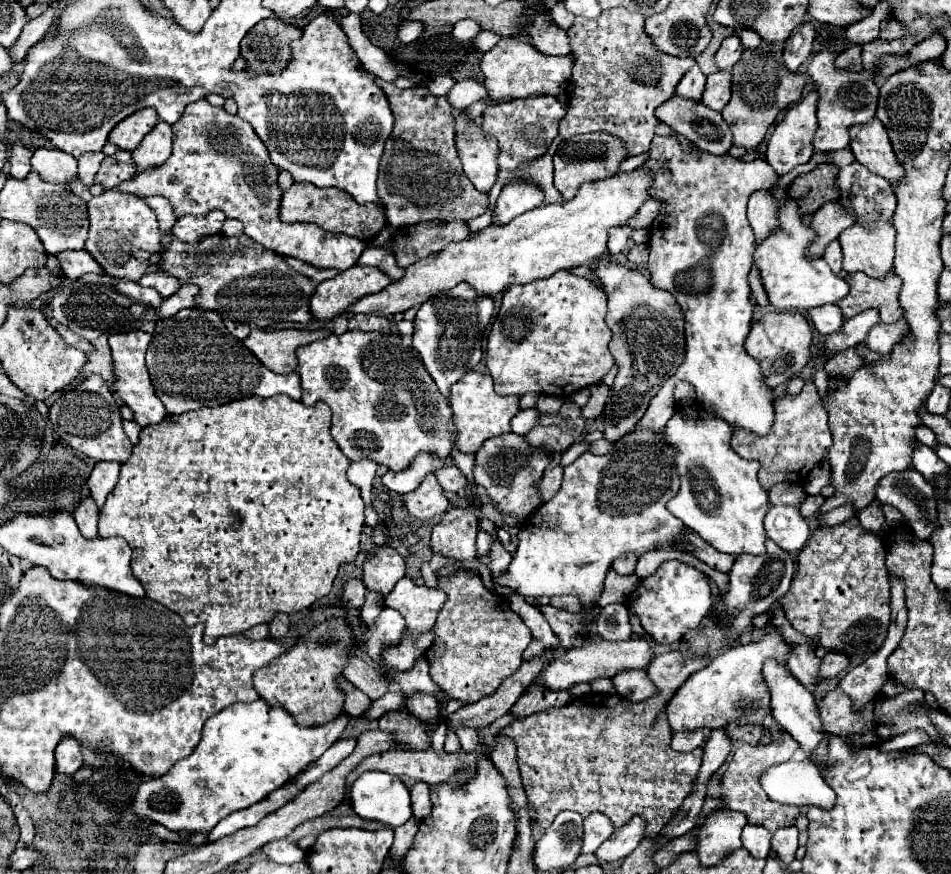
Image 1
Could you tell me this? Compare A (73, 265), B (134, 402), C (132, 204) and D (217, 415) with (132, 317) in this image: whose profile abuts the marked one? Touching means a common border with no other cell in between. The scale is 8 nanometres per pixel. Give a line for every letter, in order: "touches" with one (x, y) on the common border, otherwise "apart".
A: touches (83, 275)
B: touches (124, 332)
C: touches (119, 278)
D: apart

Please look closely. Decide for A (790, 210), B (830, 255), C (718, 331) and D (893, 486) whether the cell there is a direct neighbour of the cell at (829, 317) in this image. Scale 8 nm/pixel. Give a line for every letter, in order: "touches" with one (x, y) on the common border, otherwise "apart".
A: touches (822, 305)
B: apart
C: apart
D: apart

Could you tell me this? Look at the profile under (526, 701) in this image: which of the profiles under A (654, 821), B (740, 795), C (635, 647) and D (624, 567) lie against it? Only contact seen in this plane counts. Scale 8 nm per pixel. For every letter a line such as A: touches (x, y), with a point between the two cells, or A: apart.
A: touches (546, 709)
B: apart
C: touches (550, 689)
D: apart

